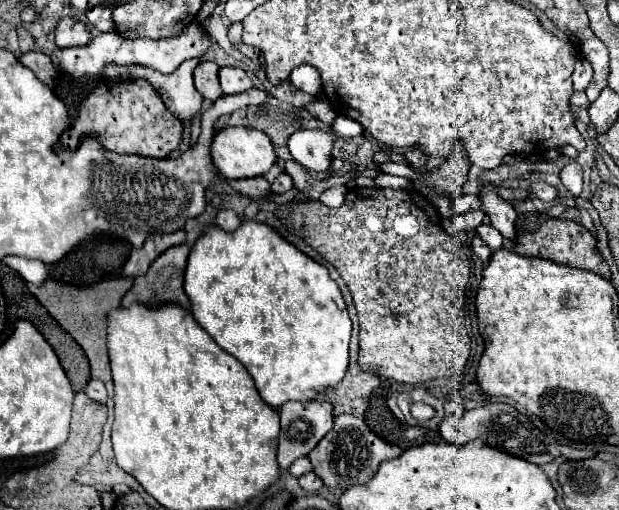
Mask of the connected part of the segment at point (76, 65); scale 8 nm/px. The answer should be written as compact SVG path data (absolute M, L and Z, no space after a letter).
M193 21L187 29L183 29L177 37L167 37L167 39L125 39L119 33L111 31L111 33L101 33L99 37L95 37L89 45L85 47L69 47L69 49L57 49L51 59L55 63L55 67L59 67L61 71L67 71L75 77L83 77L83 75L99 75L99 71L103 69L103 65L107 63L117 63L117 65L145 65L145 67L153 67L161 73L171 73L179 63L183 63L185 59L191 57L203 57L211 47L211 39L207 35L207 31L203 31L203 27Z

